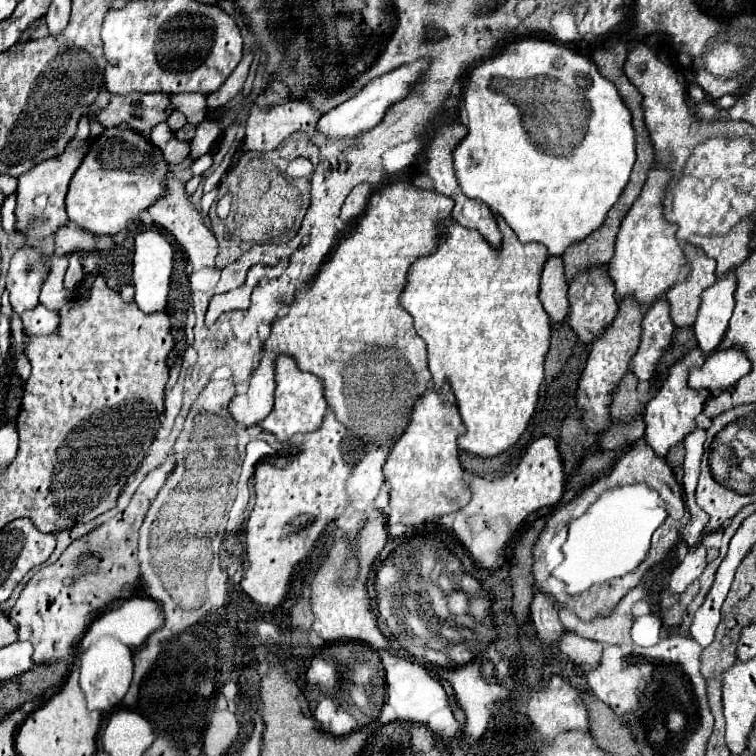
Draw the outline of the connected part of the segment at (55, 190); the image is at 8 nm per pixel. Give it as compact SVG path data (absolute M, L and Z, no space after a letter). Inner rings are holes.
M82 116L77 128L77 133L73 137L73 141L69 141L69 147L65 147L65 153L61 153L61 157L51 157L49 161L43 161L39 165L35 165L33 169L25 171L19 177L19 187L17 187L17 231L25 233L25 239L41 239L47 237L51 233L55 233L65 221L67 221L67 213L65 213L65 195L67 195L67 187L71 181L71 175L77 171L77 167L81 165L85 153L91 147L91 131L89 120Z

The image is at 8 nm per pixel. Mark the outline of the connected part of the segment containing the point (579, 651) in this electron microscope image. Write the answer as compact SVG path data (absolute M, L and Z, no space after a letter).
M565 631L565 635L559 641L559 647L561 647L561 653L565 657L569 657L575 665L583 667L585 671L595 669L599 665L599 661L601 661L603 645L595 643L595 641L589 641L589 639L583 639L583 637L575 635L575 633Z

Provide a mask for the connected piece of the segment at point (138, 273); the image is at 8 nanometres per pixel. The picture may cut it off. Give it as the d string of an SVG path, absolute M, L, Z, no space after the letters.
M145 231L145 233L137 235L132 261L132 281L135 289L135 303L143 313L151 315L151 313L159 313L165 309L171 269L173 269L171 243L161 233L155 233L155 231Z

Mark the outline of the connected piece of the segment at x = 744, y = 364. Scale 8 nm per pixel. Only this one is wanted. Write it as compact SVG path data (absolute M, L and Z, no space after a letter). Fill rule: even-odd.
M721 349L715 351L701 369L693 369L689 375L691 389L707 389L711 393L731 389L741 377L751 371L751 361L741 353L741 349Z

